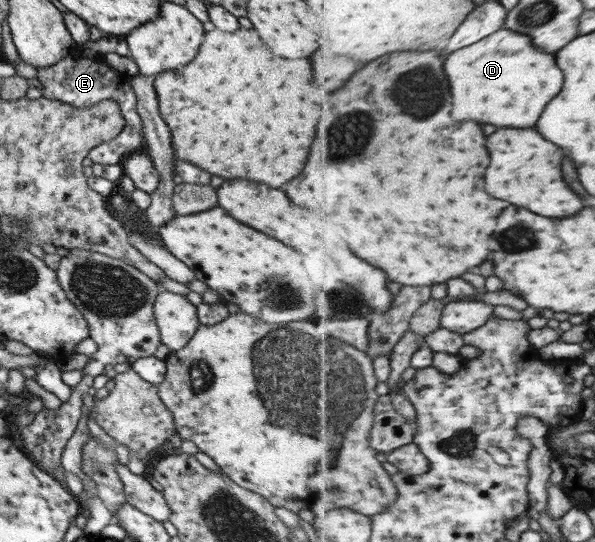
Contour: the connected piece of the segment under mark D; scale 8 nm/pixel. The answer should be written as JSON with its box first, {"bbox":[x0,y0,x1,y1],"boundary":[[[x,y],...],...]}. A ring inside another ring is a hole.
{"bbox":[445,28,563,128],"boundary":[[[503,28],[489,38],[453,52],[445,66],[455,94],[455,120],[477,120],[501,128],[533,128],[537,126],[545,106],[563,90],[563,70],[557,66],[555,56],[533,46],[531,36]]]}

